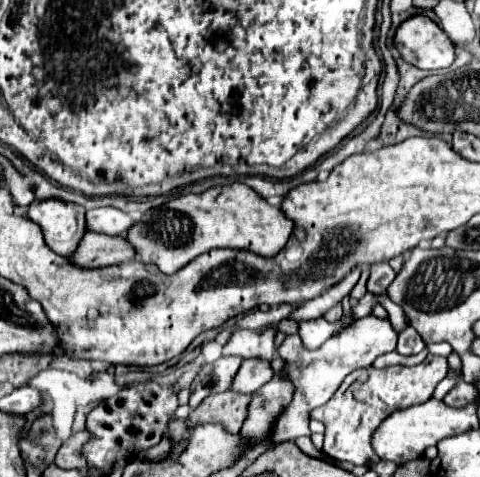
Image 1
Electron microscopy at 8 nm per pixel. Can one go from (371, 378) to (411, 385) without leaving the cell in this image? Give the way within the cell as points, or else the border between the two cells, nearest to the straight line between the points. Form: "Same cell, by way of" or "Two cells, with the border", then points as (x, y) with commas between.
Same cell, by way of (390, 384)

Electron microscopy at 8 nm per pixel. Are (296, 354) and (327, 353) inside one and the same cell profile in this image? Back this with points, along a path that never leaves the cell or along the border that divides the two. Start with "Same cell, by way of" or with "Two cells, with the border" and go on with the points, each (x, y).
Same cell, by way of (311, 355)

